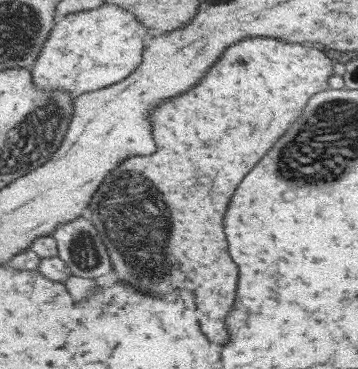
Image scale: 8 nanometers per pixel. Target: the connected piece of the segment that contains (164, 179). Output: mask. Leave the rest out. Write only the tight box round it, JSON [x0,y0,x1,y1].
[88,38,334,346]

